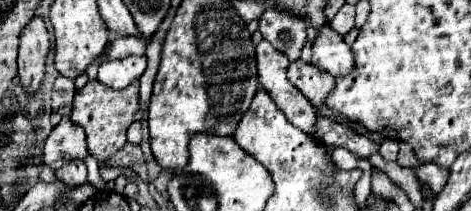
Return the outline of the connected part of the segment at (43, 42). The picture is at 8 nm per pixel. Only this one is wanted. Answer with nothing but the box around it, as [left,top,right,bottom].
[19,18,49,96]

